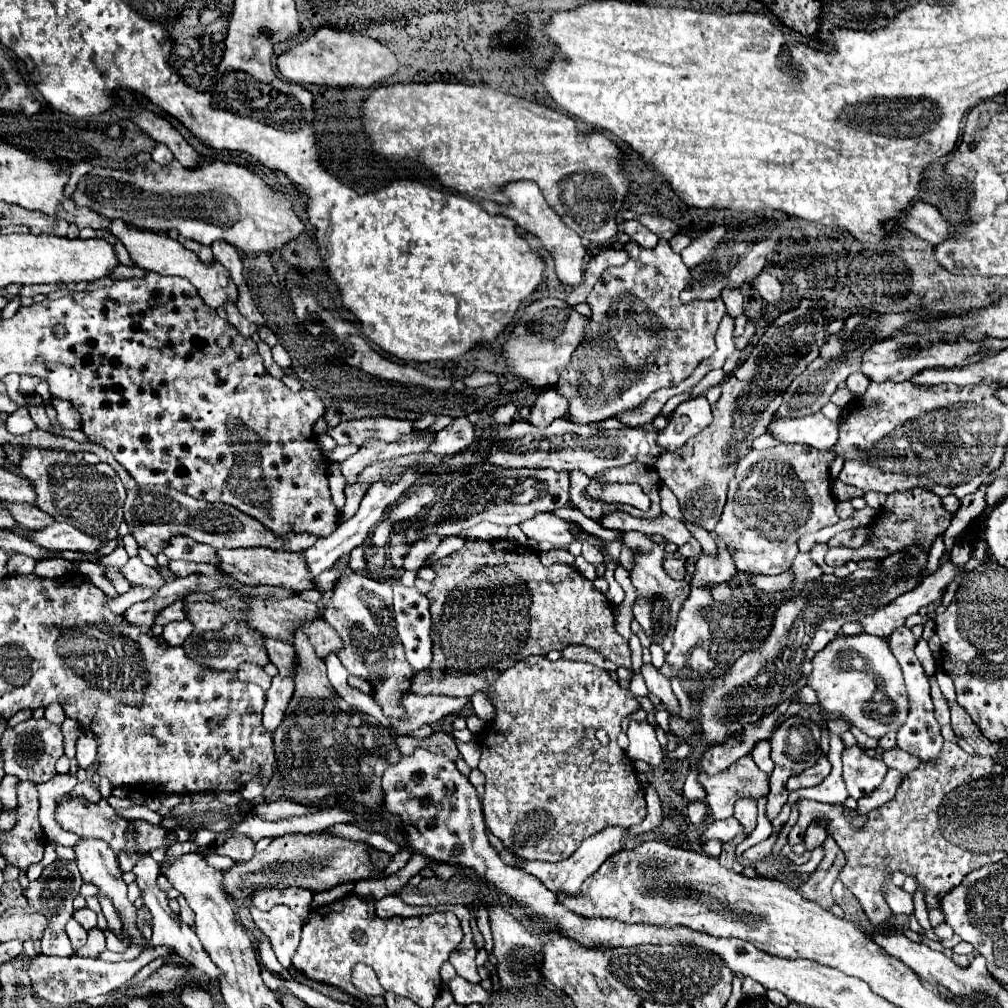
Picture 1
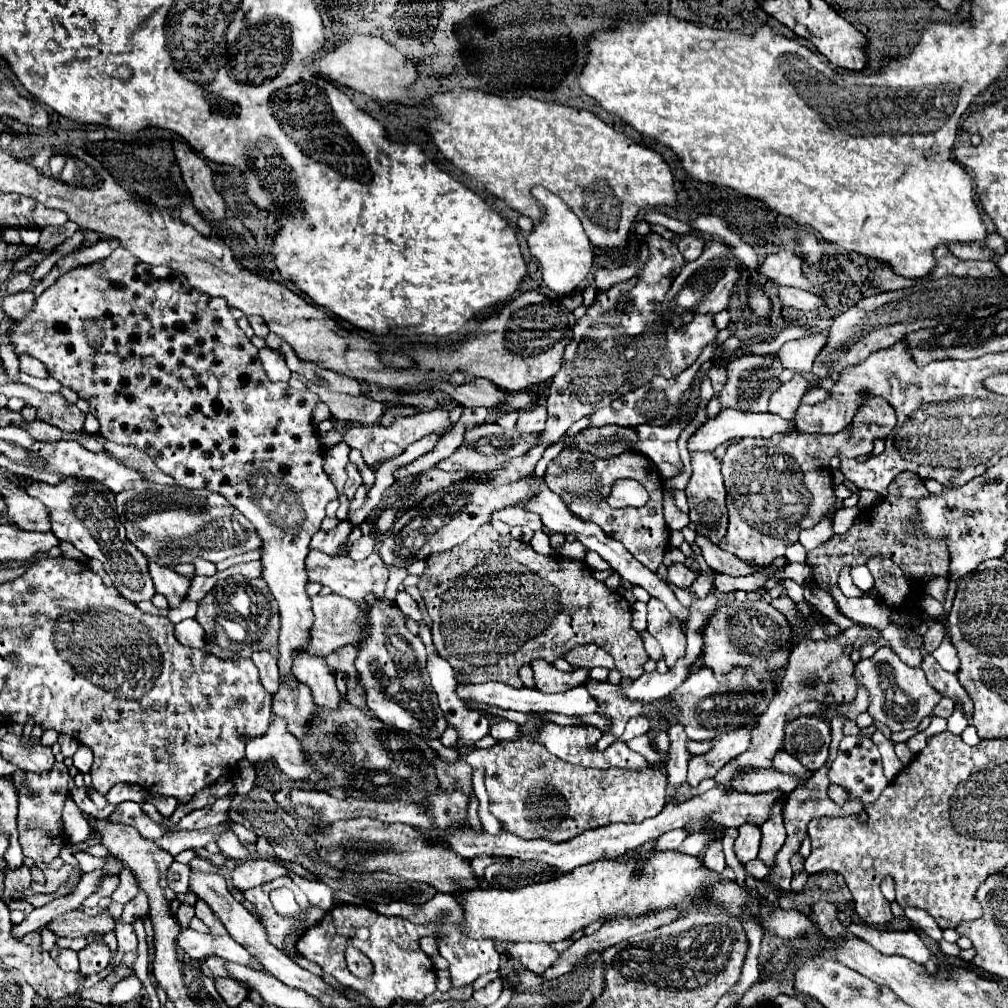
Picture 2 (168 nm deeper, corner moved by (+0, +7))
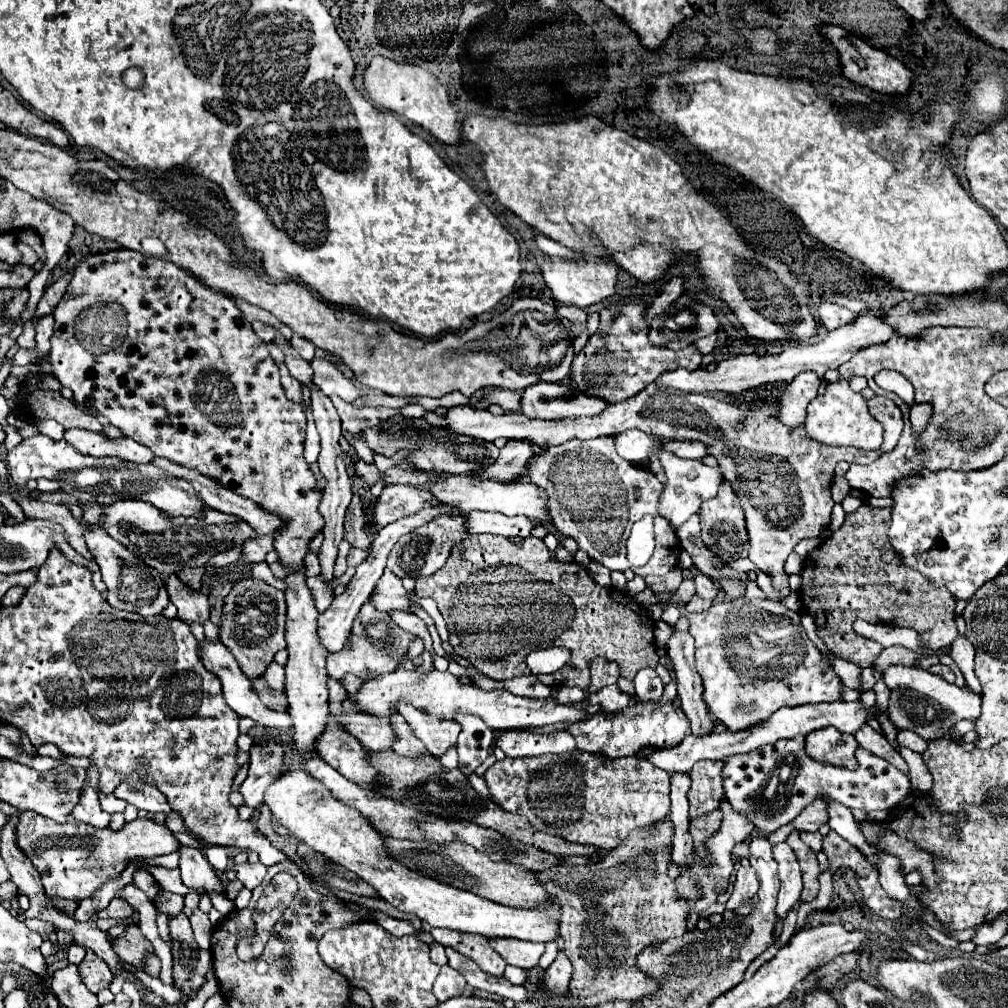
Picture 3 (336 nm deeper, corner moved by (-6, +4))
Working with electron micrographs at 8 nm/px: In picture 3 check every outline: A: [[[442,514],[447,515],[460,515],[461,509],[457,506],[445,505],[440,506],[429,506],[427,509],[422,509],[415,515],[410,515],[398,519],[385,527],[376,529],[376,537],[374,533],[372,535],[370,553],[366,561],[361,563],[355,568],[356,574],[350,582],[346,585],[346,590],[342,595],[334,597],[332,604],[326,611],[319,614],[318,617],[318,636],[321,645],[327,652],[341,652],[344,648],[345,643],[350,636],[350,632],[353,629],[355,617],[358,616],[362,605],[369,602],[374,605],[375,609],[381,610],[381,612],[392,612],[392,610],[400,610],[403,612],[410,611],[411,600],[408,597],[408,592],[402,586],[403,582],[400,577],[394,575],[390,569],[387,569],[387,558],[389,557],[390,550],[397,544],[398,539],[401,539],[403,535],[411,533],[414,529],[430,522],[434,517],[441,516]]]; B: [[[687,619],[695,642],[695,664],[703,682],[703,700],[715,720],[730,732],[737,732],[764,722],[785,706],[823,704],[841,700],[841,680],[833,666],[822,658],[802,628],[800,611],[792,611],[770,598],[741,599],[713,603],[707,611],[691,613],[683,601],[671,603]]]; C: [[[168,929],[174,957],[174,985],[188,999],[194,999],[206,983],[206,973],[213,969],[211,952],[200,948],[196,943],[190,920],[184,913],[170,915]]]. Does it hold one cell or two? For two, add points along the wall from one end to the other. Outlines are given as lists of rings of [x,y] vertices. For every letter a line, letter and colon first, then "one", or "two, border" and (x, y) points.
A: two, border (386, 567), (373, 586), (368, 597), (369, 601)
B: one
C: one

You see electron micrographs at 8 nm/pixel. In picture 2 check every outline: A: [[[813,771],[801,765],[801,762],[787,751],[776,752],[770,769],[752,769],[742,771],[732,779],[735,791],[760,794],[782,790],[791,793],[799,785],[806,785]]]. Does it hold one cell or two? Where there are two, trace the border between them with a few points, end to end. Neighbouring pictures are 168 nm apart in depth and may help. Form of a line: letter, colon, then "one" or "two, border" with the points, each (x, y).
A: two, border (770, 767), (794, 775), (799, 780), (799, 784)

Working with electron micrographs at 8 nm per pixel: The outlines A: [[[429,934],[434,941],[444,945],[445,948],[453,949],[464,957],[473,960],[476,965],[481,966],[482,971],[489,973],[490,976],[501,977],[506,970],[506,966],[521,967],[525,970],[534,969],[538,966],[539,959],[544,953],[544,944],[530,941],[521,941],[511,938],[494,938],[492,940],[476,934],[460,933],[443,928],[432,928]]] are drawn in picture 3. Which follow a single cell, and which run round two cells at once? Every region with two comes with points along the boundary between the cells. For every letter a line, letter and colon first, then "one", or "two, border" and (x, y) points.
A: two, border (491, 940), (491, 946), (507, 964)

